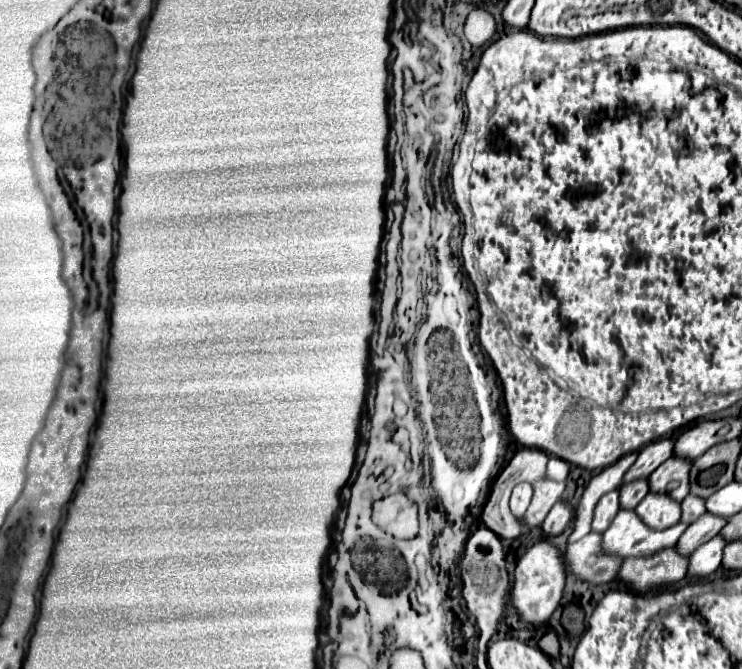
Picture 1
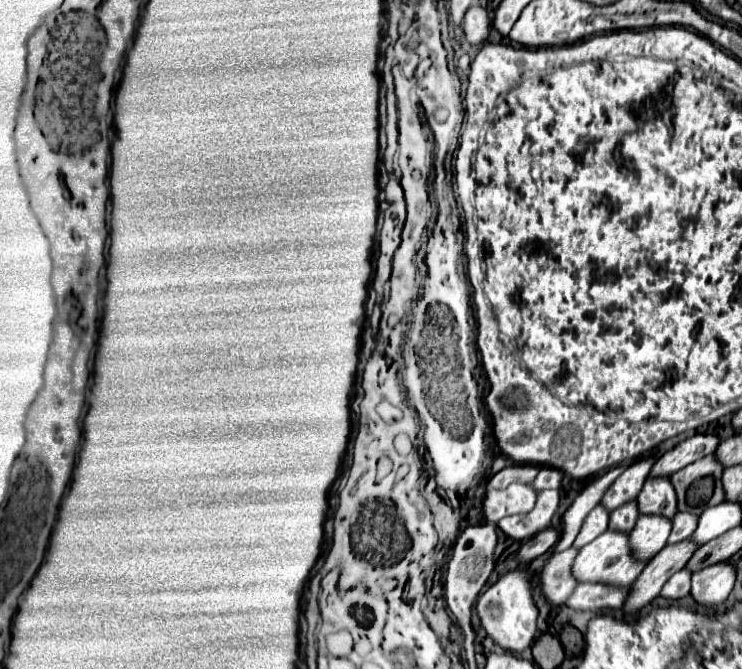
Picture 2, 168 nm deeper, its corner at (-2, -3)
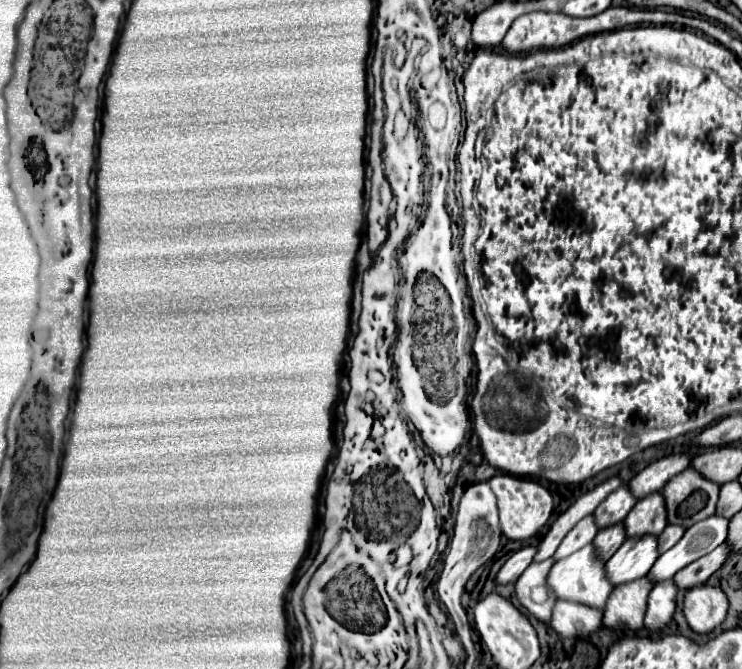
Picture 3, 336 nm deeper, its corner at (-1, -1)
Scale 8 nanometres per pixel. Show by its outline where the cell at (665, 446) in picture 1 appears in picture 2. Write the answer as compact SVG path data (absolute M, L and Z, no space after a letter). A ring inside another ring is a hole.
M644 459L644 461L636 461L632 463L612 485L610 489L604 493L604 499L600 501L600 505L604 505L606 511L614 511L618 507L624 505L624 501L634 501L636 495L640 493L650 469L652 469L654 459Z

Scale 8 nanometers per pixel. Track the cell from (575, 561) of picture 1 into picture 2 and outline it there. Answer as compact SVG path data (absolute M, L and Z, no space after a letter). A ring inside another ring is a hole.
M574 547L554 553L546 561L542 571L538 573L538 585L540 585L542 597L554 607L562 605L570 597L574 587L578 585L574 581L574 577L570 575L570 567L572 567L576 553L578 553L578 549L574 549Z

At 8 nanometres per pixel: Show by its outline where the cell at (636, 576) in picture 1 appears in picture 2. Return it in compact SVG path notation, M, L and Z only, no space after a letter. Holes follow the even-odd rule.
M576 585L574 593L568 597L566 607L576 611L602 611L602 609L622 609L626 599L626 587L606 587L606 585Z

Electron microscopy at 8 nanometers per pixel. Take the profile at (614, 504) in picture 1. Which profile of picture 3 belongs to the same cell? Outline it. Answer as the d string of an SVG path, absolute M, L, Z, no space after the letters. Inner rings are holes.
M593 515L583 517L583 519L565 535L565 539L561 541L561 545L559 545L559 549L555 551L553 559L559 561L559 559L575 553L577 549L585 547L587 543L591 543L591 541L595 539L597 531L599 531L599 527L597 527L597 523L595 523L595 517L593 517Z

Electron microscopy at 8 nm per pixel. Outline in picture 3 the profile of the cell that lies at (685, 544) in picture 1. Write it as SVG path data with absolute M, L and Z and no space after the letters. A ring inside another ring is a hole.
M647 575L615 587L605 605L603 625L611 629L629 629L629 631L641 629L647 611L649 591L651 579L647 579Z

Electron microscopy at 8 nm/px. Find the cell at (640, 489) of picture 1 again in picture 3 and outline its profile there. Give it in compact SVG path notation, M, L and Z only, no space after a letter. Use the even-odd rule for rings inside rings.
M615 523L611 527L605 527L597 533L597 537L593 539L593 545L597 549L597 555L607 561L609 555L613 555L613 551L617 551L617 547L621 547L621 543L625 541L625 525L623 523Z

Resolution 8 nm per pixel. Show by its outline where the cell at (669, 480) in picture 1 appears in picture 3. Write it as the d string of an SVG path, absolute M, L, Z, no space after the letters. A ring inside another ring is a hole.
M661 493L641 497L623 521L627 537L645 535L645 533L659 535L667 527L665 515L667 515L665 513L665 499Z

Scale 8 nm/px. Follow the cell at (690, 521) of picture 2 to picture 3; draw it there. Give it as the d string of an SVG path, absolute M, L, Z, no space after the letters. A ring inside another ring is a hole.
M667 525L659 535L659 553L665 553L667 549L671 549L683 537L683 533L685 529L681 525Z

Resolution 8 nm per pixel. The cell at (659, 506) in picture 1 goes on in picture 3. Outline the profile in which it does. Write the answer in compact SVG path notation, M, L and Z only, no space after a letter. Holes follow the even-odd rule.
M655 535L627 537L623 545L615 551L615 555L609 559L609 563L605 563L605 571L613 585L629 583L647 575L657 557L659 551Z

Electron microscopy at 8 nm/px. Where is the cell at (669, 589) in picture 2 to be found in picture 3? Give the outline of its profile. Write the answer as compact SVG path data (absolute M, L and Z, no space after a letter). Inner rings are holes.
M673 579L661 581L651 589L649 607L647 607L647 615L645 615L645 625L649 629L661 631L667 627L667 623L673 619L677 593L679 593L679 589Z

